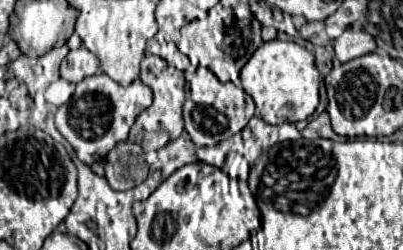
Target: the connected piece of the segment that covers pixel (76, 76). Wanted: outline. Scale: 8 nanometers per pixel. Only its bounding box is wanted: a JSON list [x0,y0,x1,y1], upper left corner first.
[61,46,99,82]

